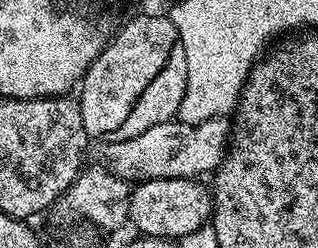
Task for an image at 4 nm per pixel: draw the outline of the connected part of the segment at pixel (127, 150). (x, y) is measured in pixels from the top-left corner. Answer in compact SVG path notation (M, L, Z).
M215 117L198 125L191 125L179 119L173 119L166 123L160 123L158 127L150 127L150 131L144 131L142 135L136 135L134 139L124 139L118 143L107 143L103 146L107 168L118 177L133 179L137 182L150 179L166 179L167 177L199 178L199 173L215 174L216 168L224 160L224 154L230 145L230 121L228 117Z

